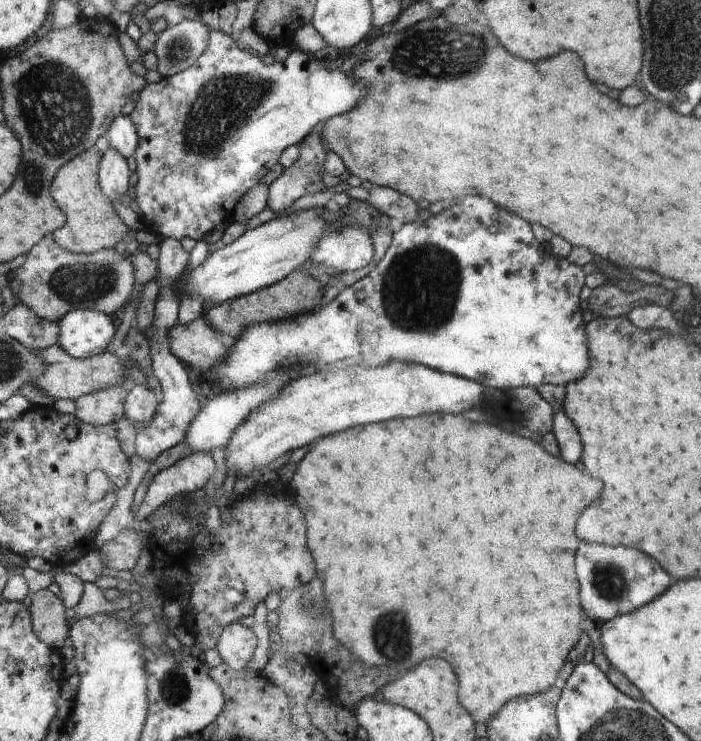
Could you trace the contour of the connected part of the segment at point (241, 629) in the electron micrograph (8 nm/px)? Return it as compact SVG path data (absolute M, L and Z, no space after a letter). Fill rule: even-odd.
M234 624L220 634L220 640L215 647L222 657L223 663L240 671L244 668L257 646L257 637L251 628L242 624Z

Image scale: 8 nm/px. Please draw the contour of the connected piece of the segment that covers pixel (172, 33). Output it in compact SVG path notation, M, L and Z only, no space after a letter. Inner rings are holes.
M197 16L167 27L156 40L157 72L162 77L173 77L195 65L208 49L209 32Z

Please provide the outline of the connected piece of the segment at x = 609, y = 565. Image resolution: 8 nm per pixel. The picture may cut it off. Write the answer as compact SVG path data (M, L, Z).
M586 544L578 550L578 578L582 578L582 606L586 606L586 617L591 620L600 617L609 621L631 614L661 597L671 586L670 576L648 554L634 548L602 544Z

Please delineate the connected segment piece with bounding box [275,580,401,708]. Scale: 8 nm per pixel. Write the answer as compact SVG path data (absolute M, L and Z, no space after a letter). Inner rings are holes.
M320 580L310 582L310 586L306 584L292 590L290 595L280 602L276 612L280 632L275 639L285 642L290 653L301 653L309 659L320 681L330 687L325 695L342 707L352 708L358 702L372 698L376 692L400 677L401 673L395 669L367 666L333 638L333 619L322 594Z

